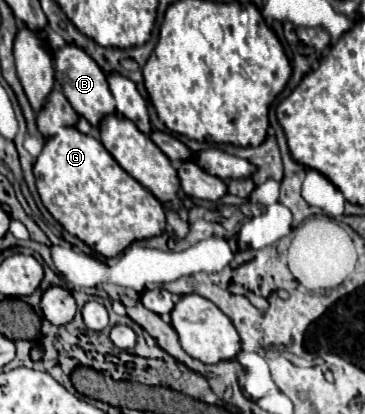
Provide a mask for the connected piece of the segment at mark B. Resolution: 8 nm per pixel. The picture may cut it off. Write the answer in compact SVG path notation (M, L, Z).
M66 44L64 48L58 48L54 52L54 66L56 66L56 80L60 80L60 84L64 86L64 96L68 98L72 108L80 116L84 116L94 128L98 128L106 116L116 114L116 104L108 88L106 74L82 48L78 48L76 44Z

